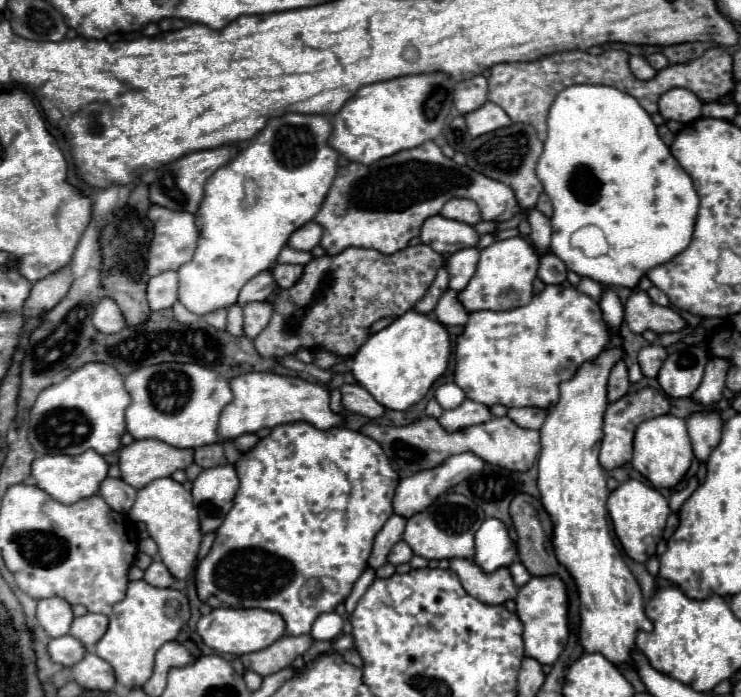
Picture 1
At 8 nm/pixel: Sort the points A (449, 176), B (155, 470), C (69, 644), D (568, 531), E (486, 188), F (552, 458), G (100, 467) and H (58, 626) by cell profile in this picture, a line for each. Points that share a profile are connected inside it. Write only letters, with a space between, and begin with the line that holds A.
A E
B
C
D F
G
H

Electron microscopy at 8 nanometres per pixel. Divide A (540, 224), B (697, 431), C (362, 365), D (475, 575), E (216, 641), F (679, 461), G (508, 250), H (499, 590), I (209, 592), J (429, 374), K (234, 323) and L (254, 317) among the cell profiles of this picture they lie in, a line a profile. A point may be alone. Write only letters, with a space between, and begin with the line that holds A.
A
B
C J
D H
E
F
G
I
K
L

